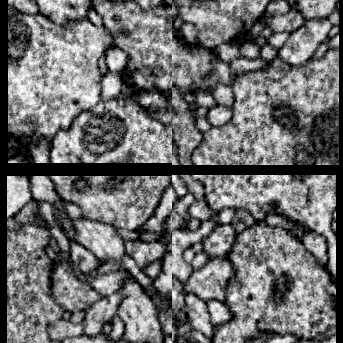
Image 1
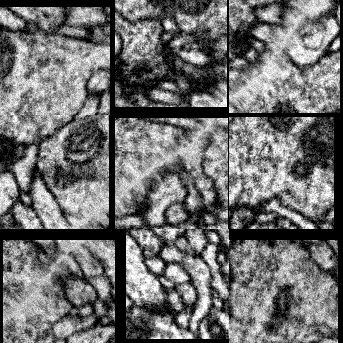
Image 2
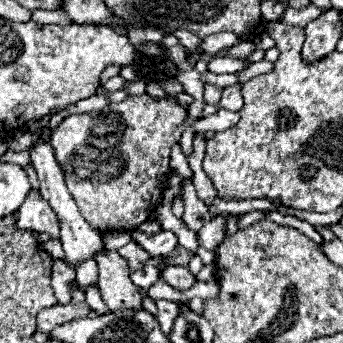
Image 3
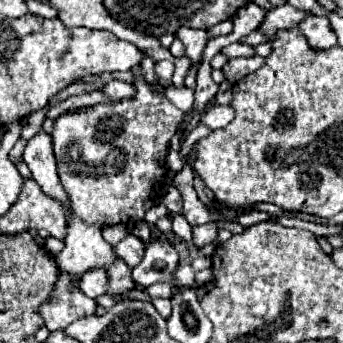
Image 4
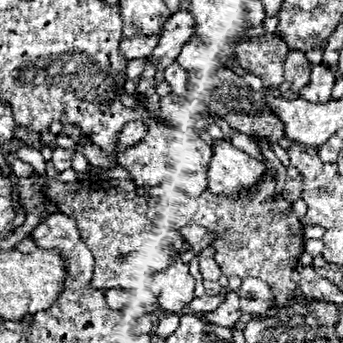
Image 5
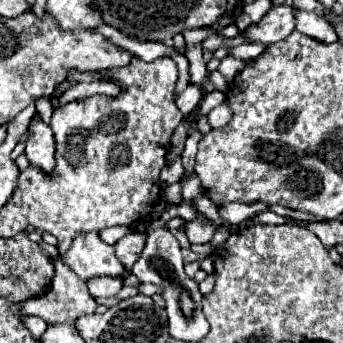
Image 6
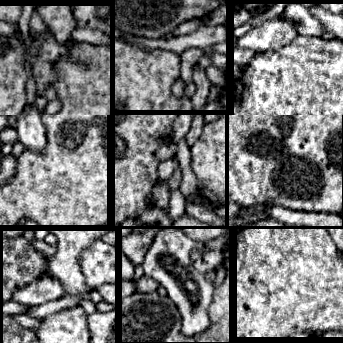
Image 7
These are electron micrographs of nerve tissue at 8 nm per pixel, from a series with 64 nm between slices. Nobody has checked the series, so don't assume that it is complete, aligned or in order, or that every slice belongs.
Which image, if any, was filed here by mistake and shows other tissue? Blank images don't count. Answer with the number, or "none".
5

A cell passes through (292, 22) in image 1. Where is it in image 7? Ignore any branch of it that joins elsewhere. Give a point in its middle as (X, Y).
(296, 125)

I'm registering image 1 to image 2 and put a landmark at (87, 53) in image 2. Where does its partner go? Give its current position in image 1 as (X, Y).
(104, 33)

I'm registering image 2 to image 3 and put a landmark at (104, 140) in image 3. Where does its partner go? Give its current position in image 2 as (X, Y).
(86, 147)

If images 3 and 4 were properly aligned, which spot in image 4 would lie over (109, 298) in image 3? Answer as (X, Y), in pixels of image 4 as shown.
(112, 297)

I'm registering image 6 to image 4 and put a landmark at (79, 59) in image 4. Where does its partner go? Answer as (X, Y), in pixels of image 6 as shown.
(79, 59)

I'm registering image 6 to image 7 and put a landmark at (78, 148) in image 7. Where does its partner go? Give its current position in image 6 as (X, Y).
(86, 153)

